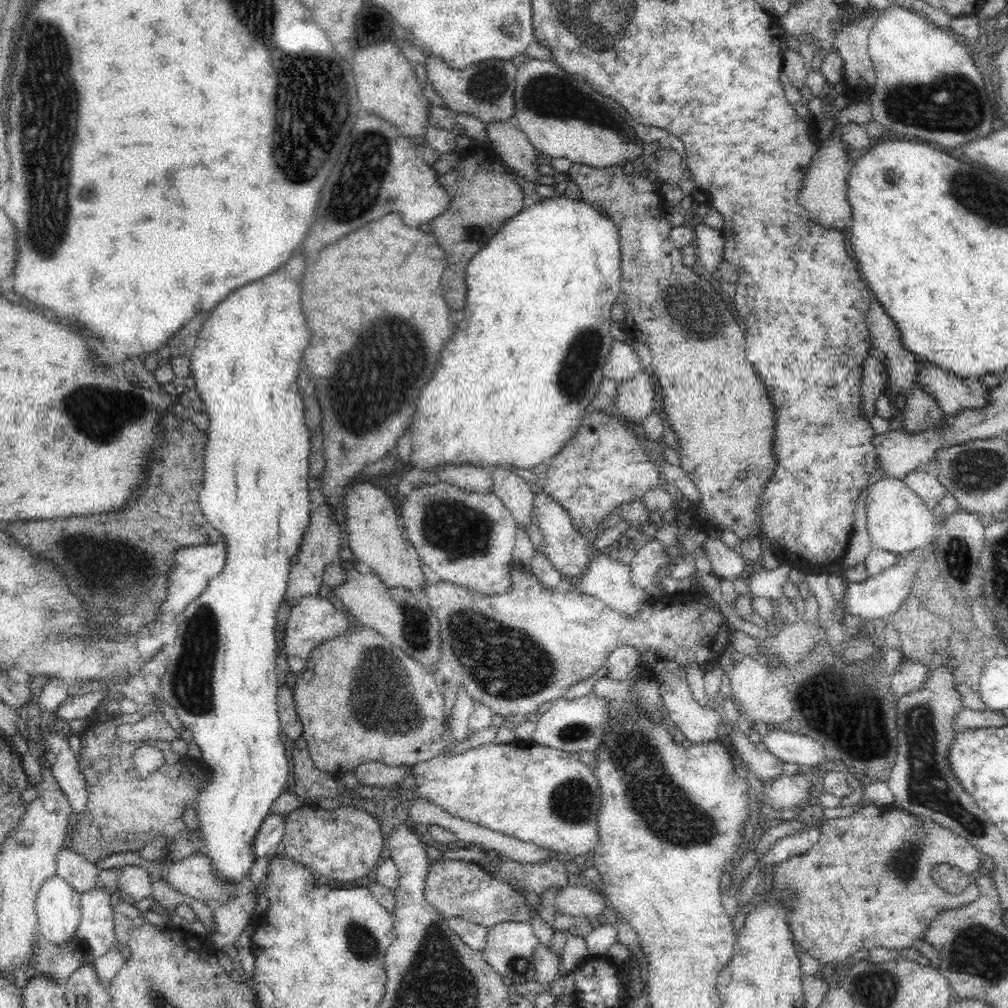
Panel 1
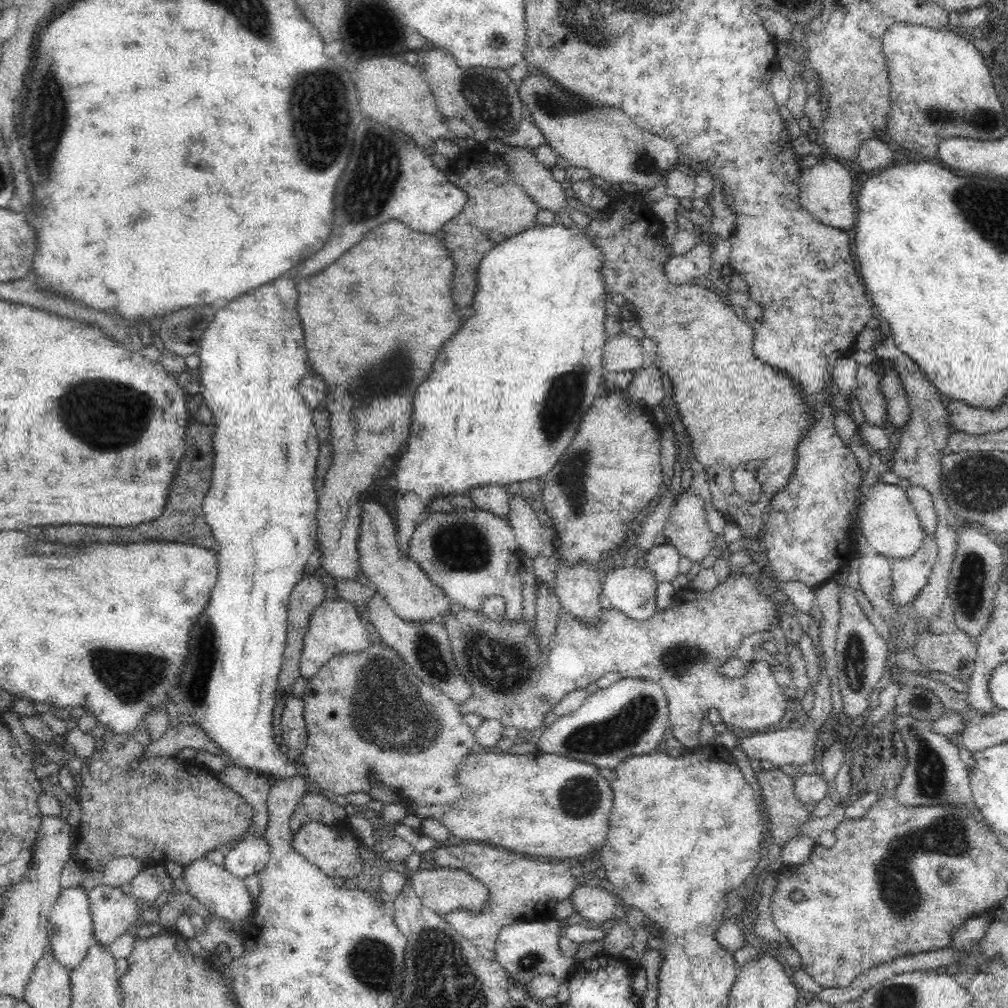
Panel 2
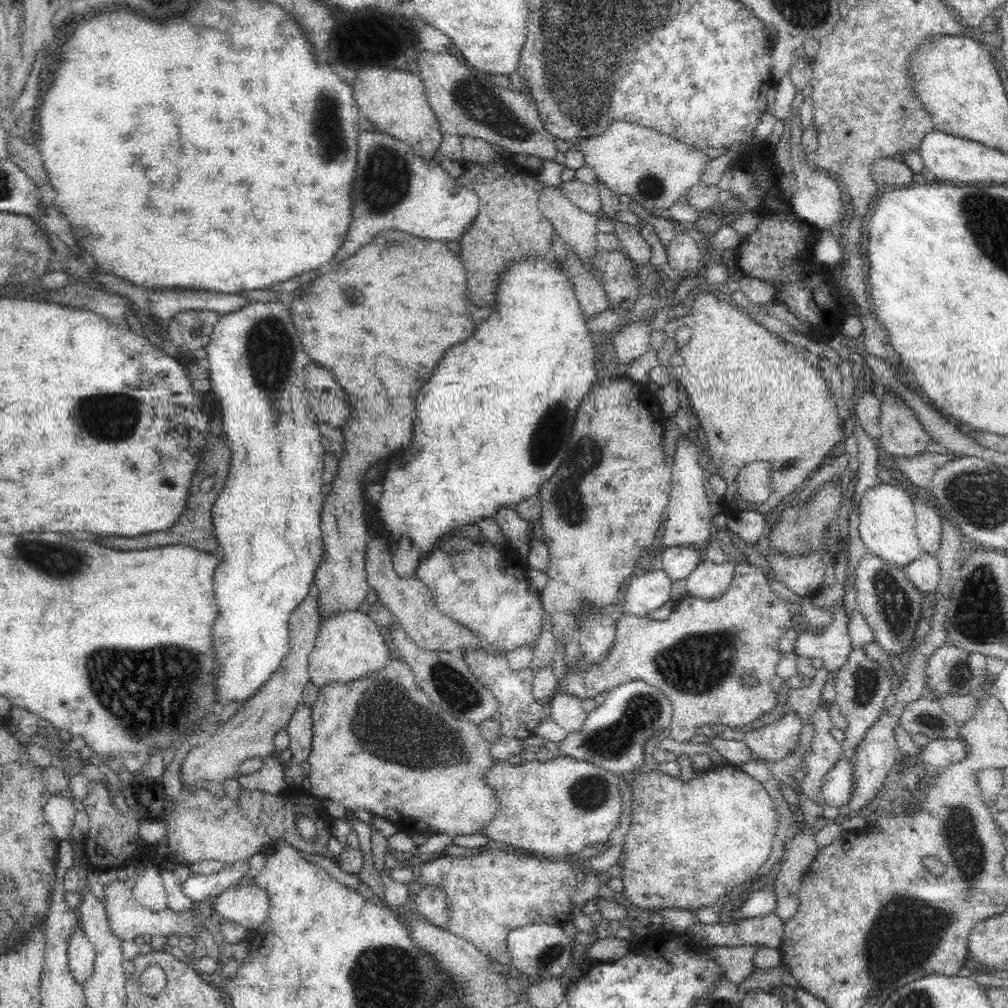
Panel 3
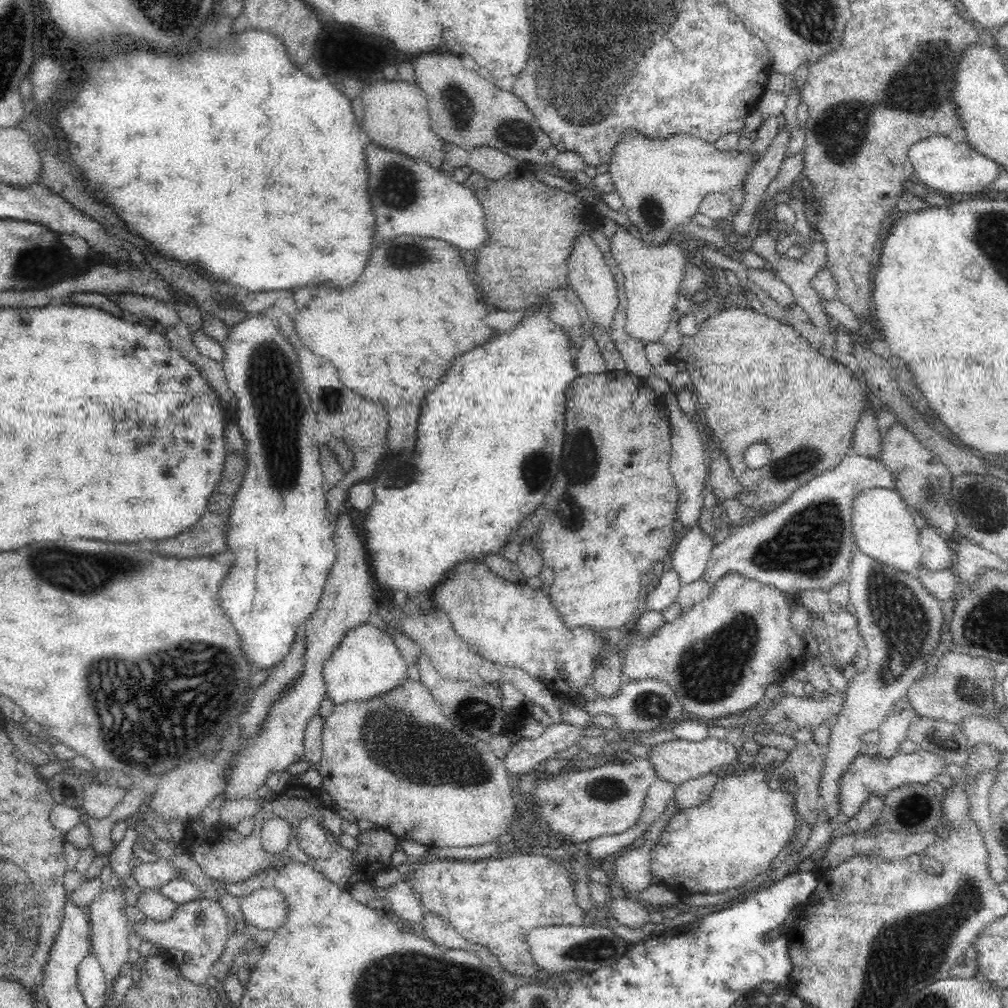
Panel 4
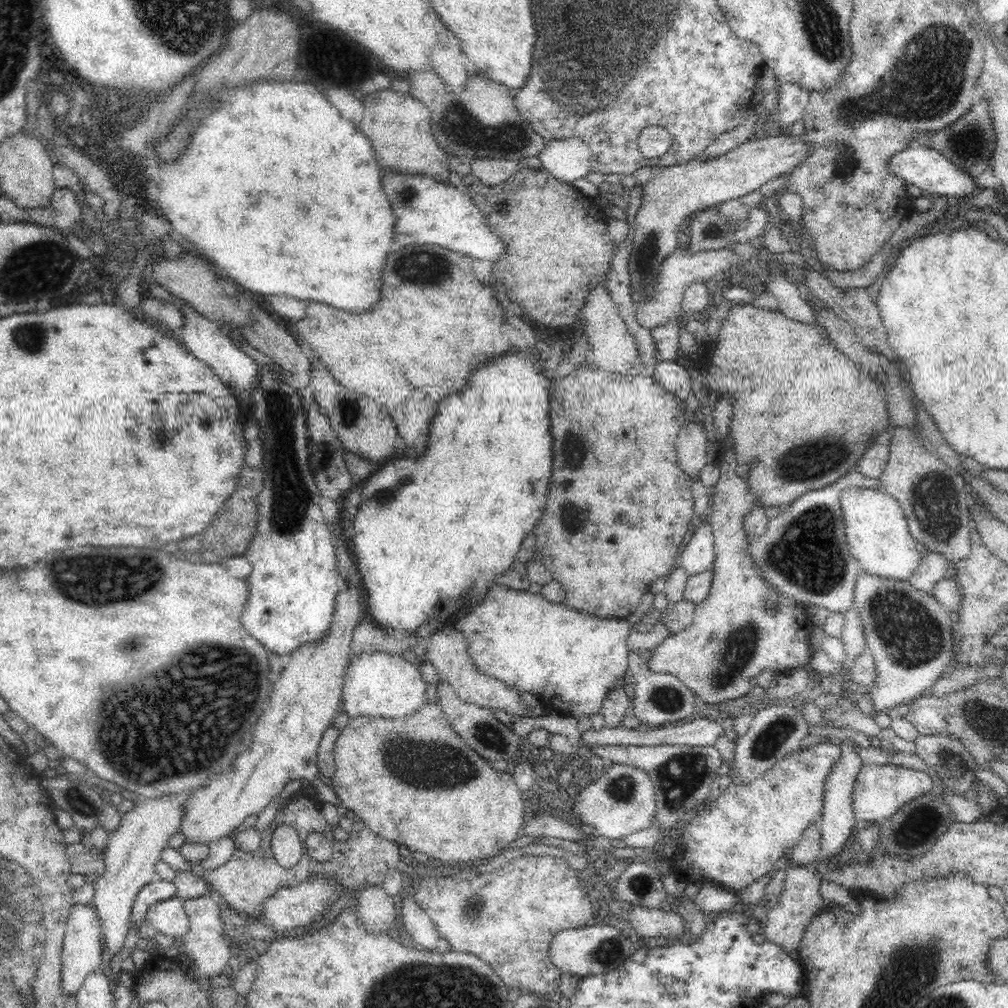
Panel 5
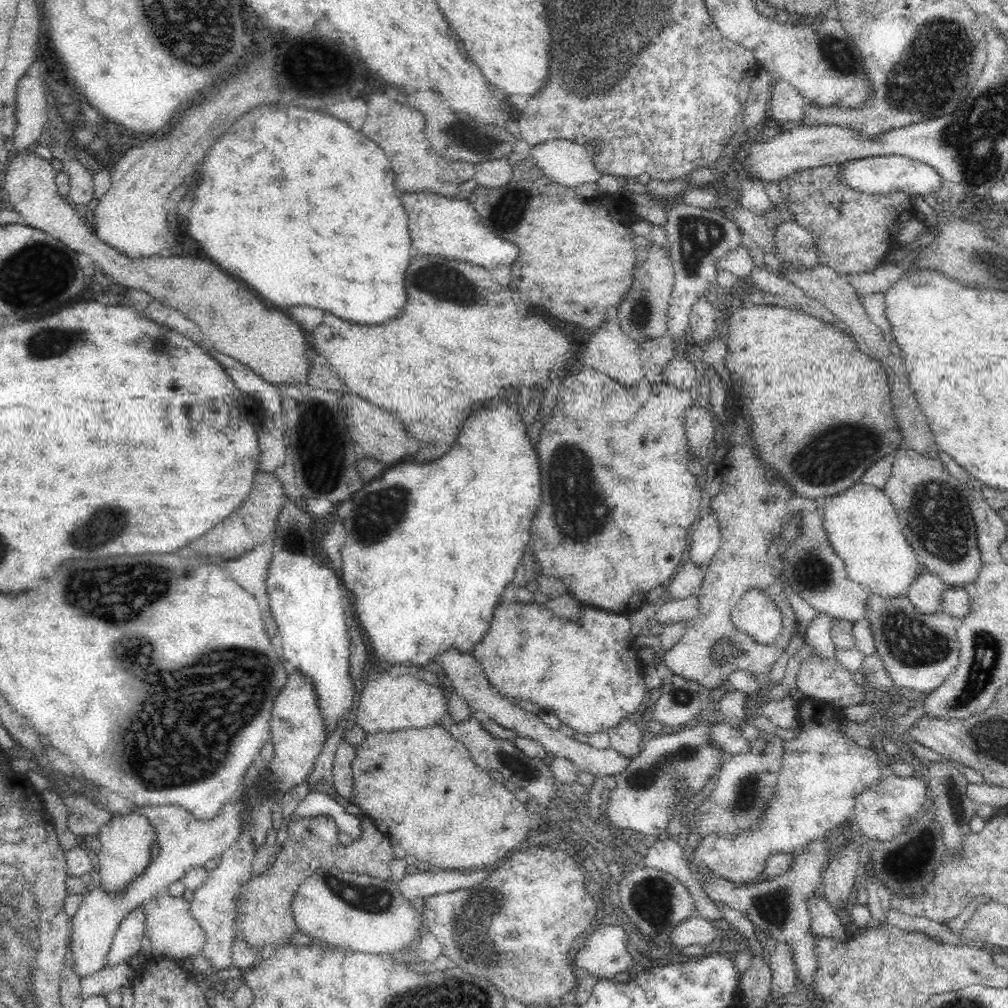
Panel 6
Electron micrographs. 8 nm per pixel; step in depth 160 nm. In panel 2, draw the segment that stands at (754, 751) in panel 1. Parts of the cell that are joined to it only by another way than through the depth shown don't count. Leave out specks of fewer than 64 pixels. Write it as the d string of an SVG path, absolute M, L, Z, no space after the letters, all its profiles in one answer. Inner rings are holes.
M775 768L771 772L761 771L756 774L756 778L766 795L775 844L782 850L788 841L804 836L801 826L814 816L796 796L792 779L780 769Z

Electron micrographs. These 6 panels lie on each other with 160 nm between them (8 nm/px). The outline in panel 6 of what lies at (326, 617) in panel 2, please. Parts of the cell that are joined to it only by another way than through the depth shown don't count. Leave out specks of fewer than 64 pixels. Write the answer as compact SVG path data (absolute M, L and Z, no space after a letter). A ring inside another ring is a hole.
M377 670L368 678L355 713L356 725L362 727L368 735L437 727L442 725L446 716L450 716L447 698L440 686L434 687L413 675L392 678L390 673L381 674Z

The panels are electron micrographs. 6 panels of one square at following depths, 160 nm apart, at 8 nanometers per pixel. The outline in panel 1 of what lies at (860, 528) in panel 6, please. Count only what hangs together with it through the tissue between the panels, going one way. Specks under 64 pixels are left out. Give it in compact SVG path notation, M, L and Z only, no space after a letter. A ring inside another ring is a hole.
M884 477L871 484L866 498L866 515L874 549L902 555L928 546L935 538L933 511L926 509L924 502L906 487L903 479Z

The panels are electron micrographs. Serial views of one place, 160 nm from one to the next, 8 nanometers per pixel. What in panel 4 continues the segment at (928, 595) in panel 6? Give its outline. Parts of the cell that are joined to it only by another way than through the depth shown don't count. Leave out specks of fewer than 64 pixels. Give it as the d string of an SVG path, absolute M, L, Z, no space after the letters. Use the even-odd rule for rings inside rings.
M925 526L919 532L922 549L921 566L930 572L940 572L950 569L954 553L951 544L939 535L934 528Z

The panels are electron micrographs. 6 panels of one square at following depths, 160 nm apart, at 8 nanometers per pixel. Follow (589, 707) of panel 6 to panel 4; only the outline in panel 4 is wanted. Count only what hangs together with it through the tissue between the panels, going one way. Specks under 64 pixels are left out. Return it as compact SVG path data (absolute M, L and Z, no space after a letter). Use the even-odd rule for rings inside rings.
M464 562L459 567L454 567L435 588L432 600L448 615L456 634L468 643L470 651L484 657L490 663L498 664L499 667L524 670L564 702L572 702L583 696L581 689L592 685L593 672L599 663L599 658L606 651L619 652L618 648L610 647L611 642L605 636L601 636L600 630L592 629L590 626L570 629L570 626L564 624L560 613L552 606L548 589L532 589L512 583L495 575L481 562Z

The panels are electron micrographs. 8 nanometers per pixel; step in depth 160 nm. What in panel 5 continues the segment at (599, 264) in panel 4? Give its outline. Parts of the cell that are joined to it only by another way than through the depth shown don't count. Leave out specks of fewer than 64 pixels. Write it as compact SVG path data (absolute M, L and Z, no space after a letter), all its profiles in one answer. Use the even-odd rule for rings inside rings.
M604 285L594 287L587 296L584 309L580 314L583 318L581 328L584 336L588 337L588 345L594 354L592 363L602 370L622 375L640 375L644 373L634 337L629 334L623 318L616 309L616 303L608 295Z

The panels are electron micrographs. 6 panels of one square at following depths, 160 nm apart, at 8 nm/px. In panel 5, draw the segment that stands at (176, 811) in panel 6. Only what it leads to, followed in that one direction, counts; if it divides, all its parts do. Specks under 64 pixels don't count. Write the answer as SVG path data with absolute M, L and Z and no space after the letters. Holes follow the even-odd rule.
M358 587L340 588L336 595L335 614L328 636L320 643L304 643L291 654L289 662L276 682L273 683L267 709L253 728L253 744L244 753L240 752L227 772L228 774L214 776L208 784L182 797L182 816L180 816L180 826L176 832L184 836L184 843L204 844L209 847L212 842L228 838L248 816L260 814L272 800L273 802L277 800L288 784L292 784L294 780L298 779L312 783L312 786L317 788L317 797L320 800L333 804L342 811L342 814L348 811L344 809L343 803L331 787L326 787L320 782L317 758L324 731L333 723L338 704L341 702L354 626L356 626L356 620L360 622L363 617L367 618L365 603L360 603ZM93 903L73 905L67 920L62 949L62 993L65 998L68 994L76 995L86 978L100 969L102 942L102 925Z

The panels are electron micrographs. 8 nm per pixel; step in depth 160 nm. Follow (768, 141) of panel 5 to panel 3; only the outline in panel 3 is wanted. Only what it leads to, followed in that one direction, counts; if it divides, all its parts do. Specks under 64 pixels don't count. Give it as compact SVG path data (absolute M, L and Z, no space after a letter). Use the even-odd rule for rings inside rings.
M625 120L614 121L601 135L584 139L577 150L584 154L585 164L594 169L597 178L607 184L614 195L628 196L630 202L640 204L650 215L655 215L658 210L664 212L679 201L688 200L691 188L703 183L702 175L712 161L704 149L696 149L674 136L660 134L654 129L640 127Z

